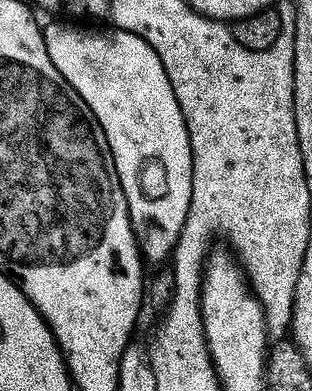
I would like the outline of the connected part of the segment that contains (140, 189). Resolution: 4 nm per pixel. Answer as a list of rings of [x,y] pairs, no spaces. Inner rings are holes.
[[[68,22],[52,23],[56,24],[45,23],[42,28],[46,54],[50,54],[58,74],[80,95],[81,102],[106,134],[128,207],[130,230],[136,235],[141,257],[147,263],[148,260],[152,264],[163,260],[165,263],[176,247],[192,201],[192,147],[178,98],[174,98],[174,86],[170,86],[156,51],[138,34],[119,30],[91,32],[88,28],[71,28]]]

